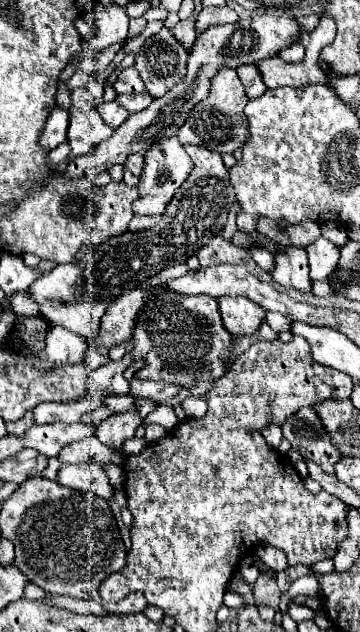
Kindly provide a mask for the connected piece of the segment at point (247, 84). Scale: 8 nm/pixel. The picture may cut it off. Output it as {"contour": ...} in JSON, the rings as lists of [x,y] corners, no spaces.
{"contour":[[[244,64],[244,66],[240,66],[238,68],[238,76],[240,76],[240,80],[242,80],[244,88],[246,88],[246,94],[250,98],[256,98],[256,96],[266,92],[266,86],[262,82],[262,74],[260,74],[256,64]]]}

